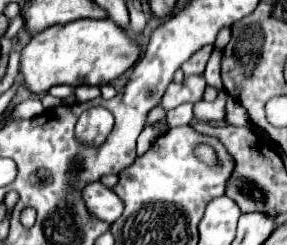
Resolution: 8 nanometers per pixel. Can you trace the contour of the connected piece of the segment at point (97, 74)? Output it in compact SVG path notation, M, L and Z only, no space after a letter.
M75 20L55 24L35 34L21 52L21 74L25 84L35 94L45 94L51 86L103 86L129 70L141 54L141 46L129 36L125 28L111 24L111 20Z

